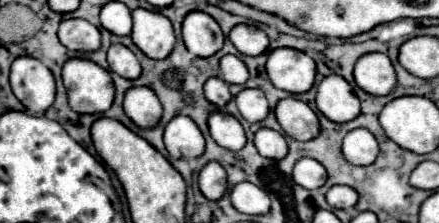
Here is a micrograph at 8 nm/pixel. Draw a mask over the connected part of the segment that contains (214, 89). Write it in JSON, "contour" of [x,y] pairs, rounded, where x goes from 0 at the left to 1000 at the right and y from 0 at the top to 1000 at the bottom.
{"contour":[[[481,345],[472,372],[467,372],[467,435],[472,453],[481,453],[490,480],[513,480],[526,444],[526,417],[522,417],[522,390],[513,363],[503,363],[499,345]]]}

